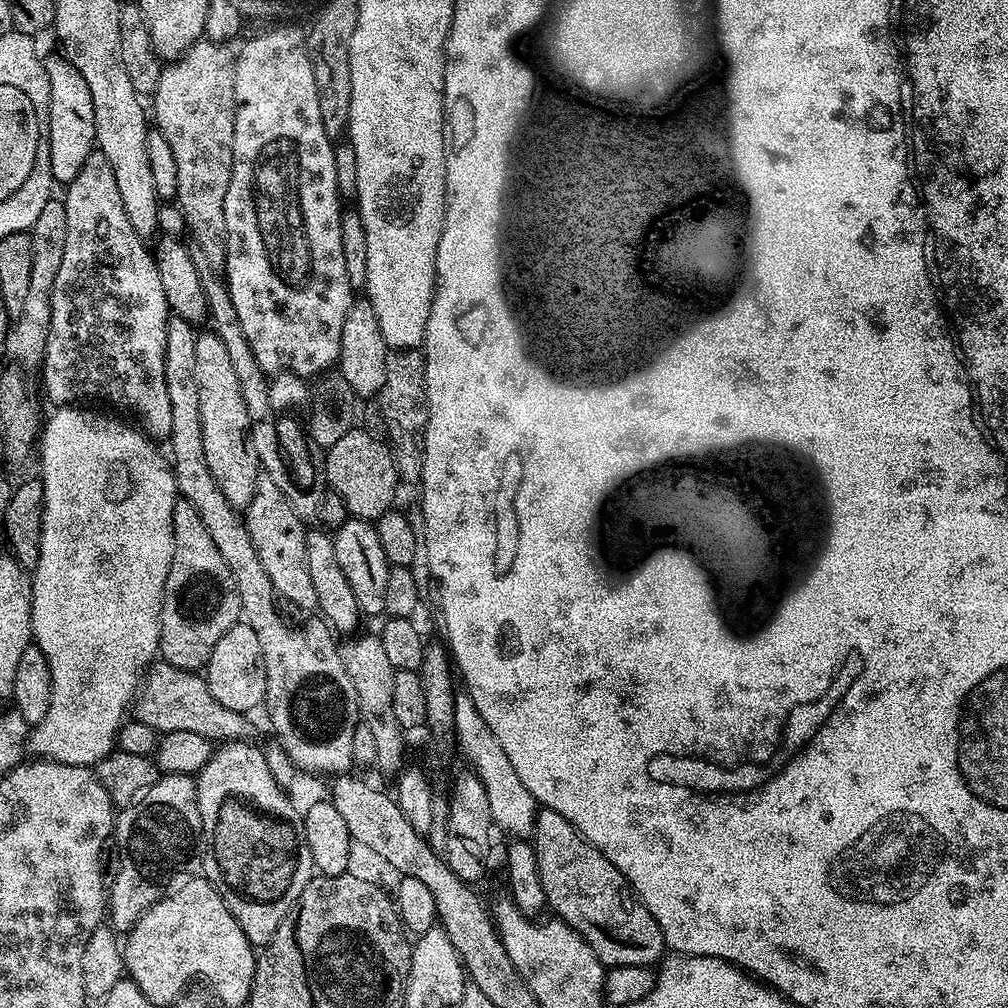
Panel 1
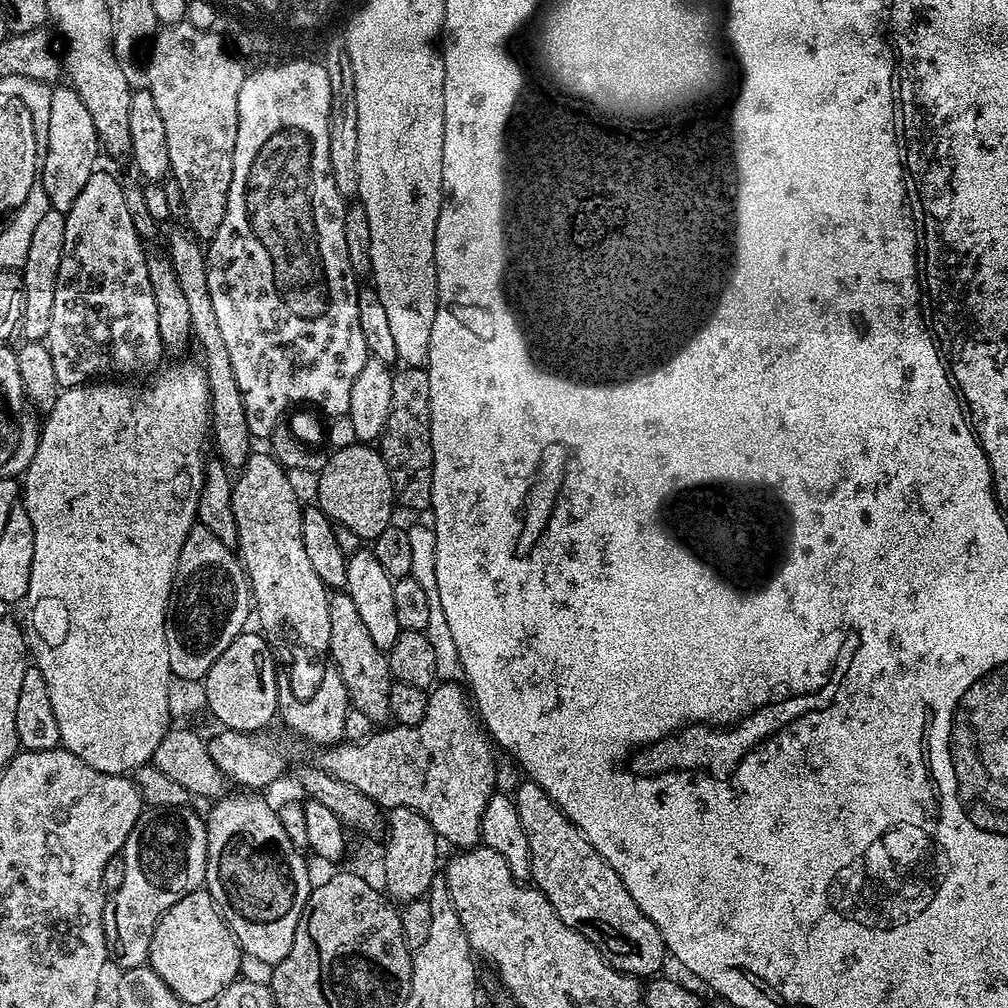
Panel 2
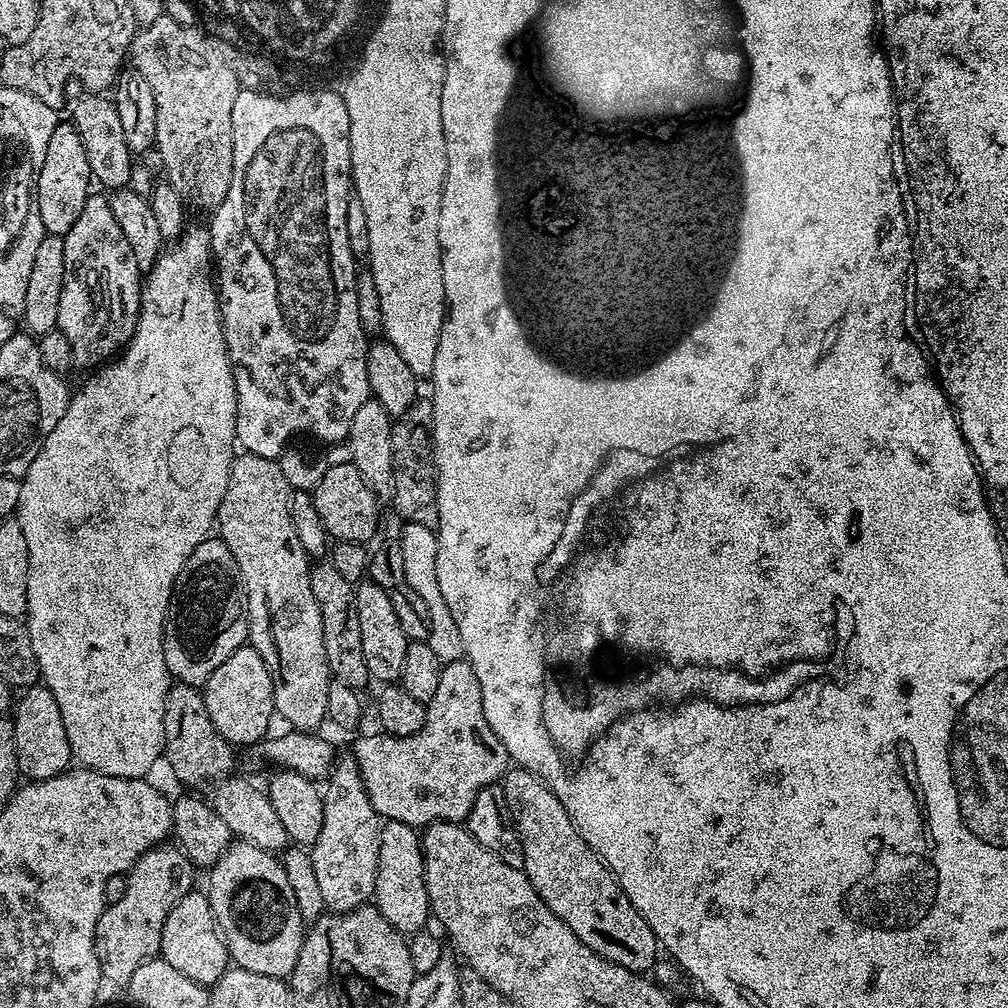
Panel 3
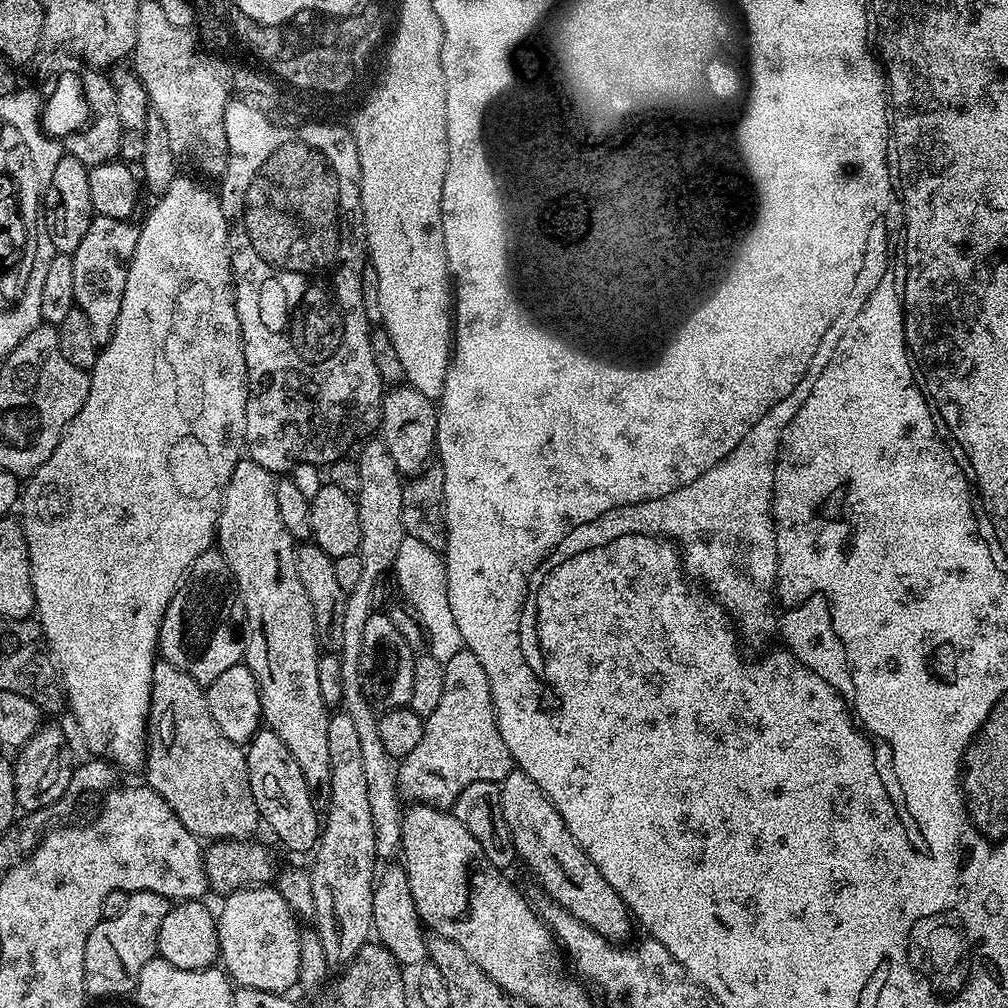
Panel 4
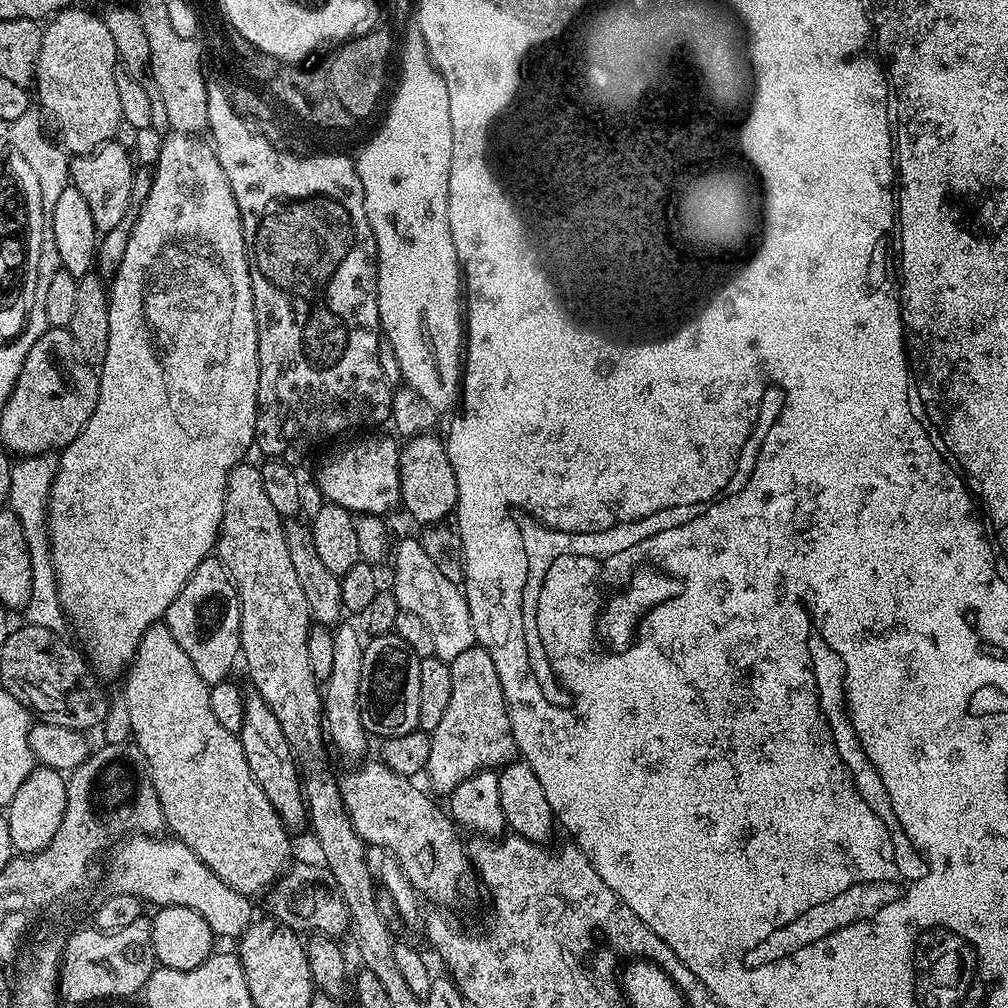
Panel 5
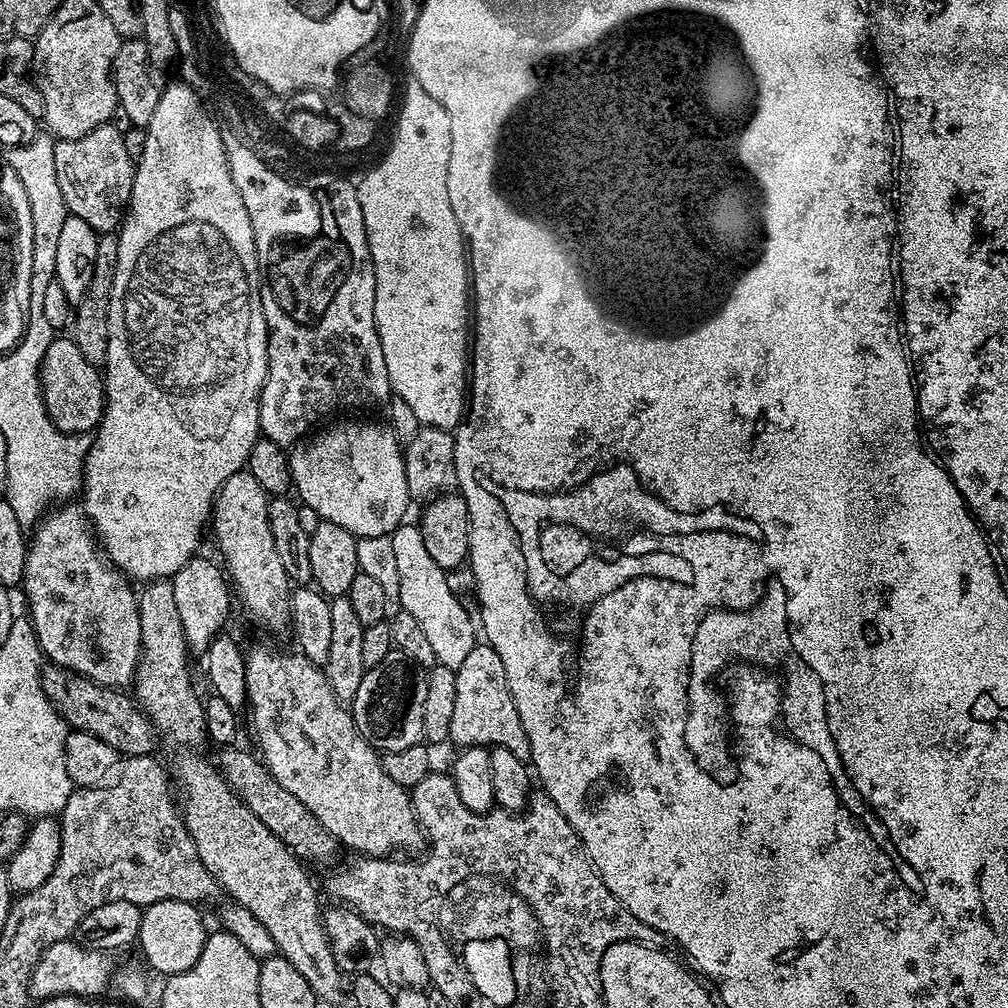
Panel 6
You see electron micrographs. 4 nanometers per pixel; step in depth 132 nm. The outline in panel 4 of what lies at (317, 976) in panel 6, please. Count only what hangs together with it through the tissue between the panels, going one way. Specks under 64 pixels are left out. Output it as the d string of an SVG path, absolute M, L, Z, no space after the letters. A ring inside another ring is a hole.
M163 658L157 659L152 675L147 772L147 787L166 798L182 826L201 841L247 841L256 836L256 827L261 827L254 790L250 790L245 749L218 730L205 689L199 682Z

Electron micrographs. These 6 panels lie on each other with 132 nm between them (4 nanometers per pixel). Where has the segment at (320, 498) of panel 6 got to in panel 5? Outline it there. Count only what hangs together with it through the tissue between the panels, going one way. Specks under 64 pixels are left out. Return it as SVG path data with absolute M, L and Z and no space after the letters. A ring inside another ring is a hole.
M368 434L365 440L354 441L317 470L314 481L327 503L342 506L353 514L378 517L400 504L400 448L391 435L376 435L380 434Z

